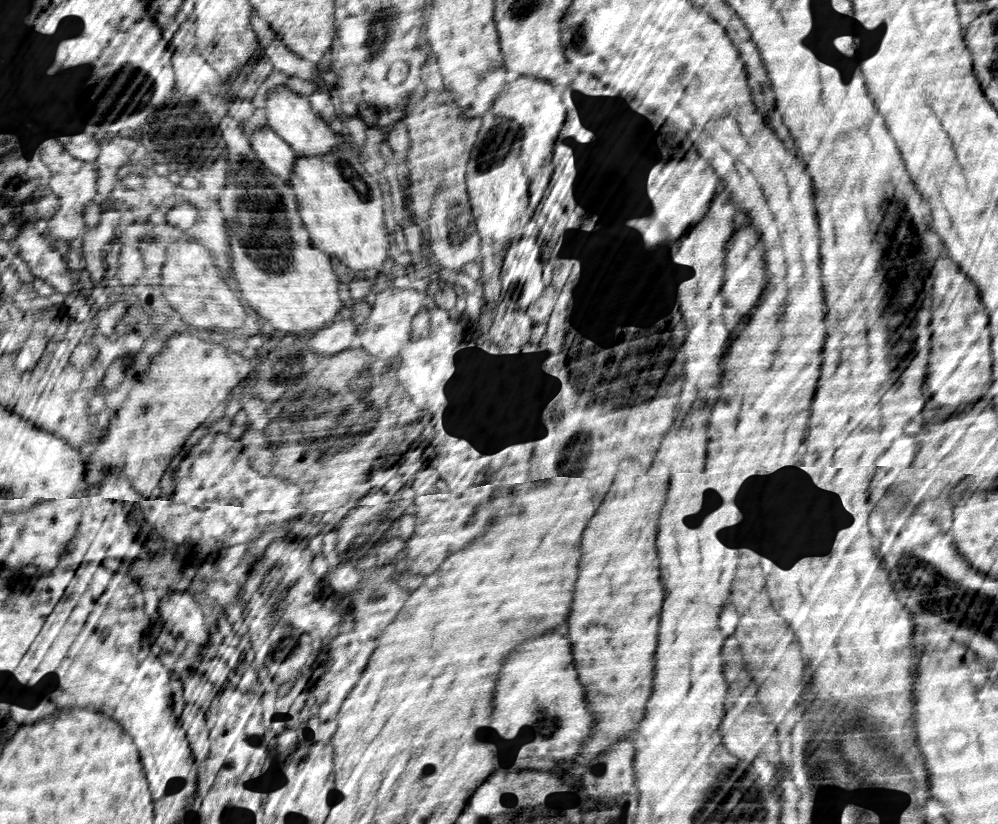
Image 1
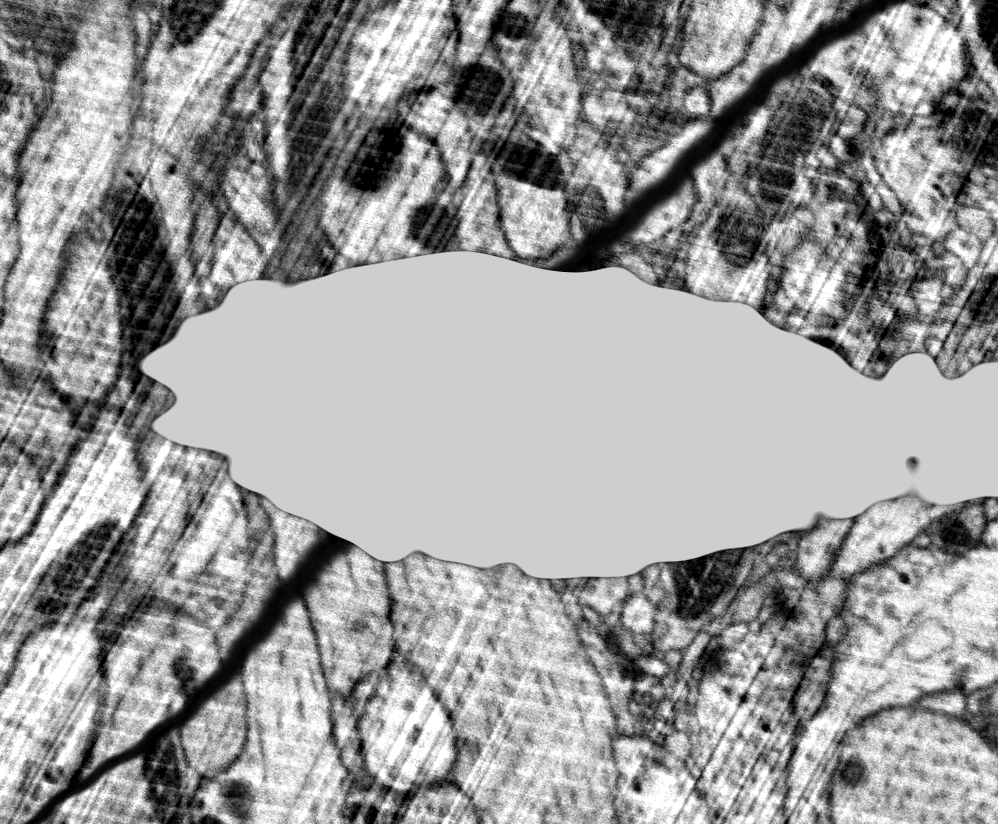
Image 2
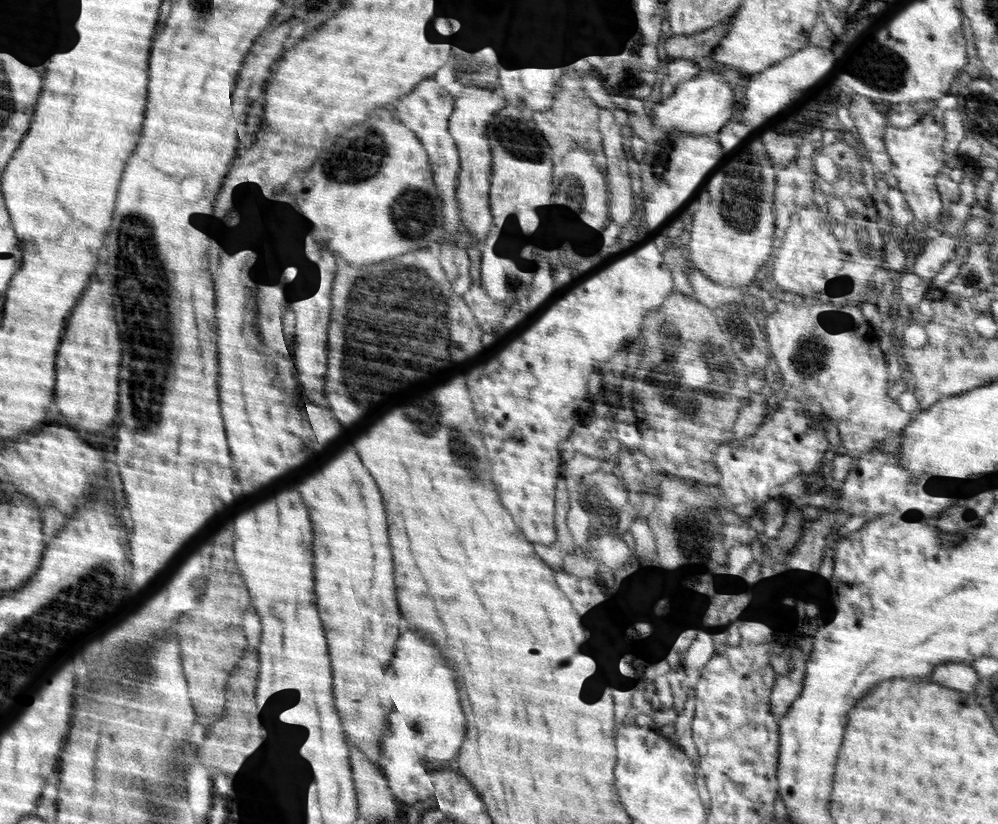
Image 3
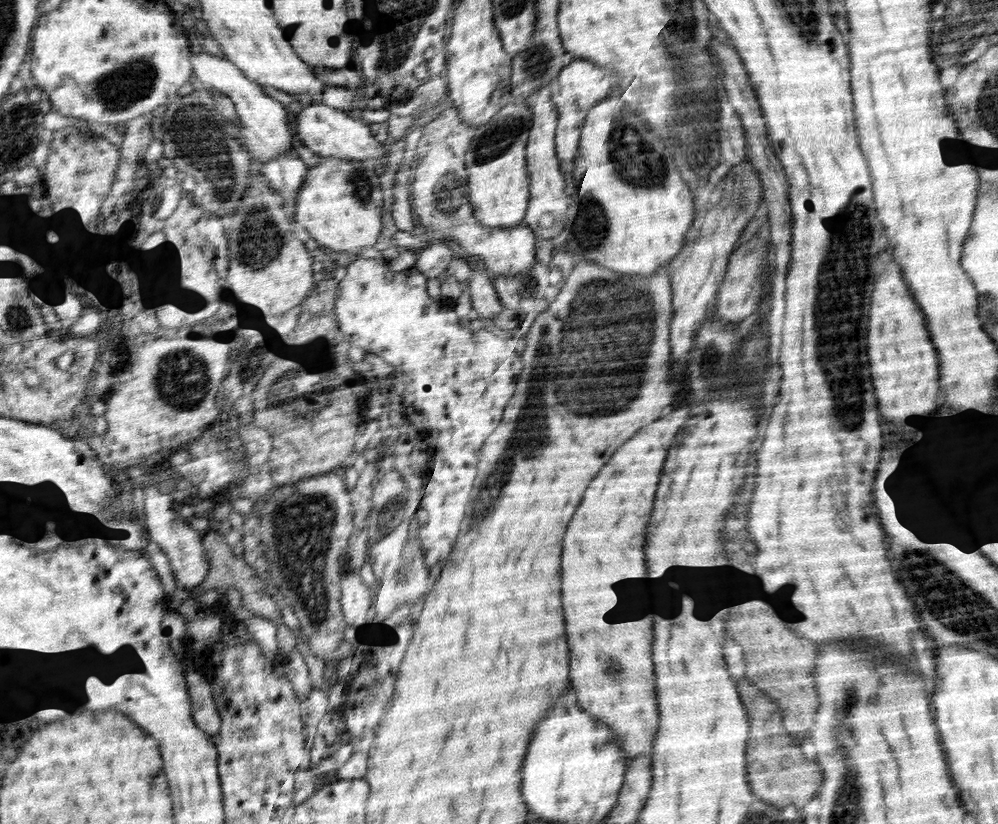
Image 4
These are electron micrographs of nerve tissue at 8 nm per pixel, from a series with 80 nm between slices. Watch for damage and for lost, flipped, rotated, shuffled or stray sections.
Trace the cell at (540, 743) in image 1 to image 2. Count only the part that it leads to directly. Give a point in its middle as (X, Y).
(408, 739)

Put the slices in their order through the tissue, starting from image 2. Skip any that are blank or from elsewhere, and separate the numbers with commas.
2, 4, 3, 1

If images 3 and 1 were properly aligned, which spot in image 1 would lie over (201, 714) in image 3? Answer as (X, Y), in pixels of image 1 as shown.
(785, 713)

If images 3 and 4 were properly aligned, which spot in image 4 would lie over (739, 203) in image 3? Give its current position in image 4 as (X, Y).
(260, 234)

